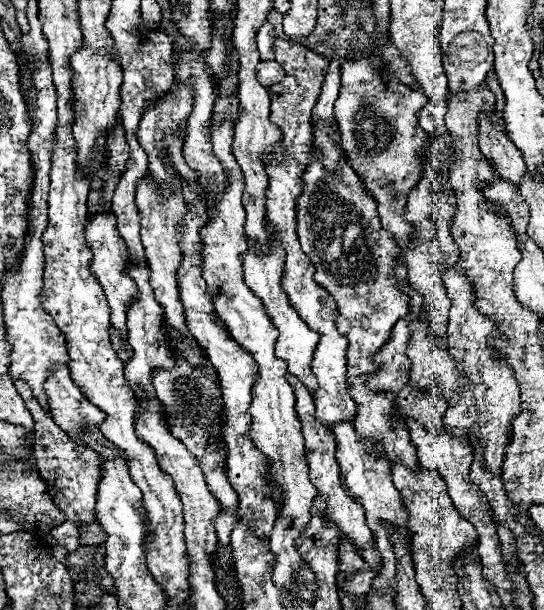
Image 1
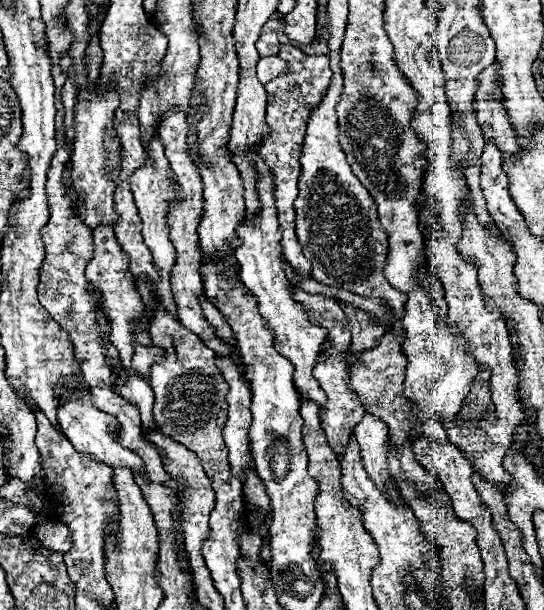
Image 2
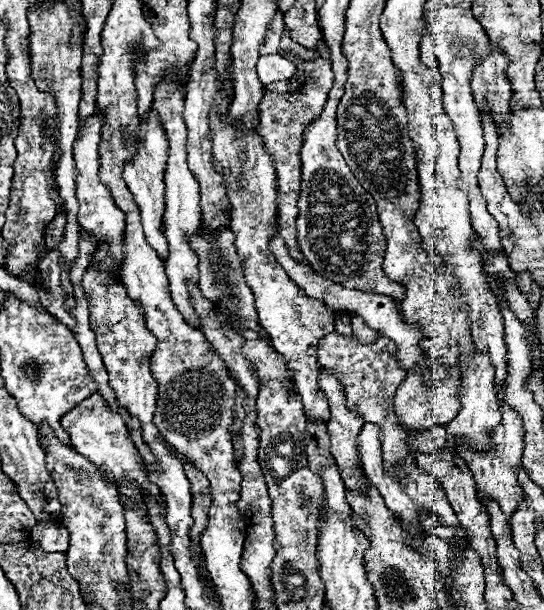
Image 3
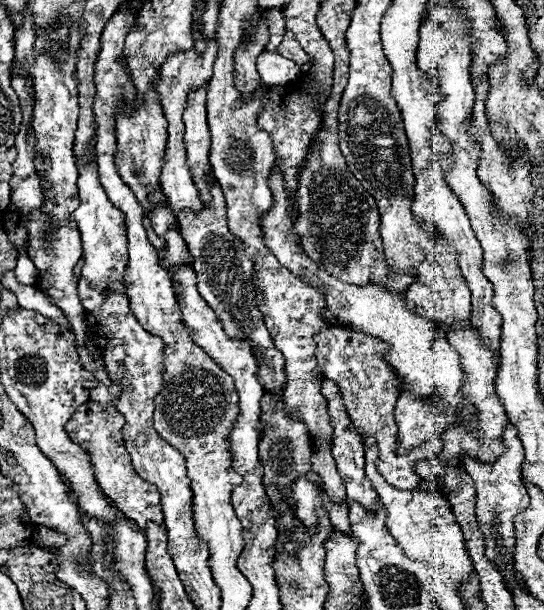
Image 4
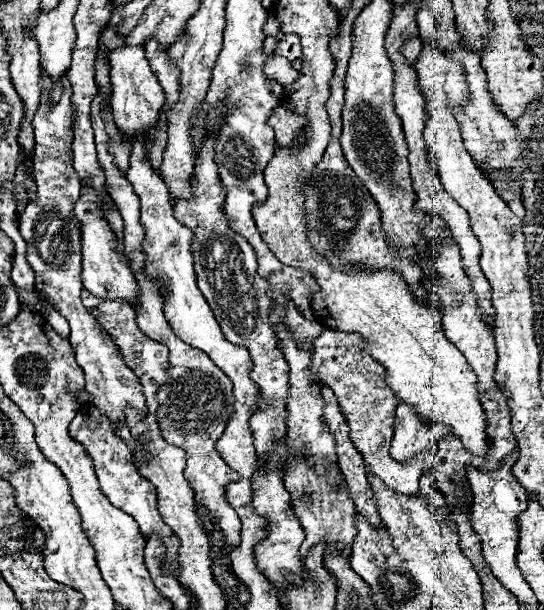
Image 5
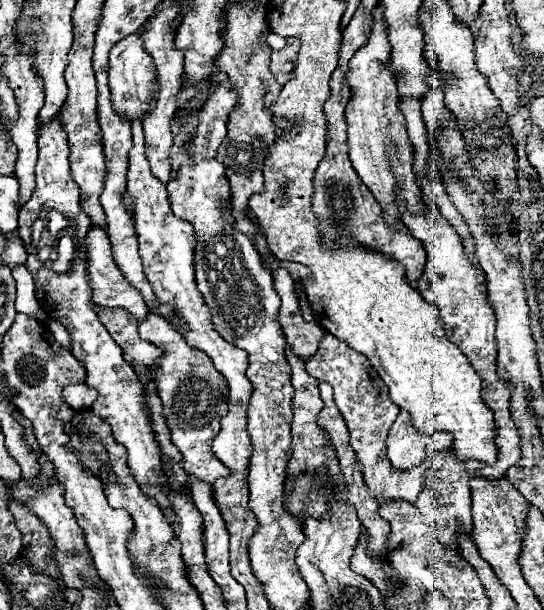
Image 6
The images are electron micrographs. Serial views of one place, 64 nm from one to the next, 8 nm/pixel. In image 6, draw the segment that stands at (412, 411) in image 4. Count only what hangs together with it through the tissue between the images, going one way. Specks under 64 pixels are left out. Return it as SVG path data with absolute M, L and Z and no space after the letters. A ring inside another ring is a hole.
M400 410L386 438L388 460L392 468L398 472L408 472L408 468L422 464L430 456L444 452L450 446L452 446L452 436L446 432L434 432L430 436L418 434L406 410Z

